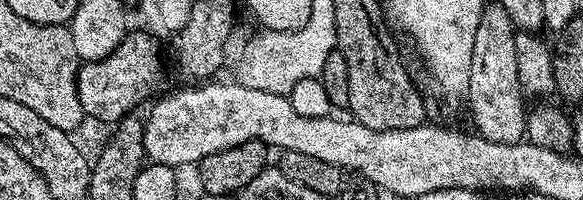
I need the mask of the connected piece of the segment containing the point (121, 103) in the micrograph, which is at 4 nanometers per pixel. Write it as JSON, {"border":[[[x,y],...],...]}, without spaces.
{"border":[[[136,30],[129,31],[106,58],[81,63],[80,73],[76,75],[78,102],[82,102],[85,117],[92,119],[93,116],[107,126],[115,125],[128,113],[135,113],[139,104],[147,105],[163,84],[164,60],[160,57],[160,44],[150,33]]]}

